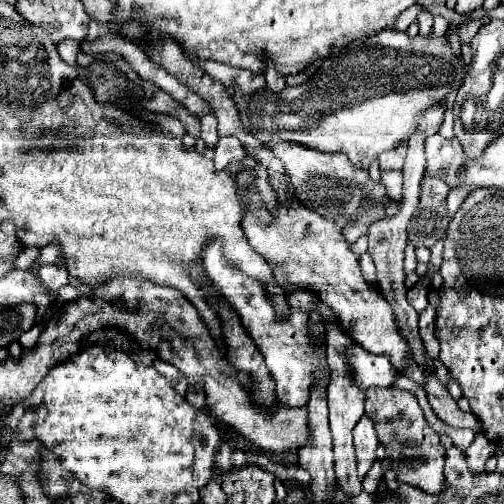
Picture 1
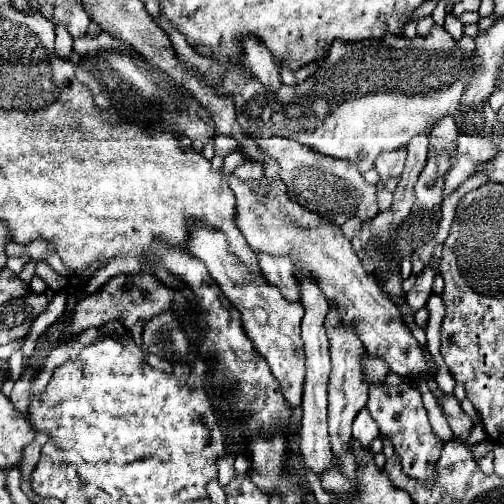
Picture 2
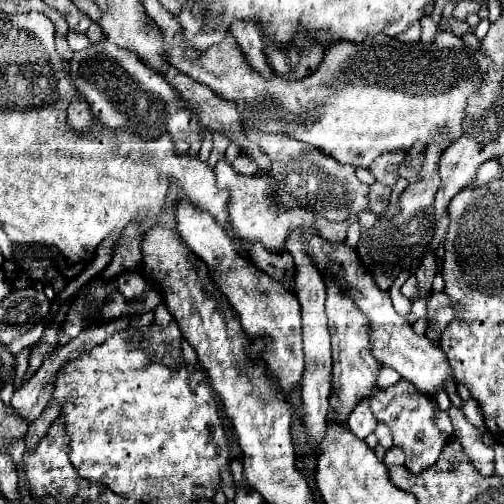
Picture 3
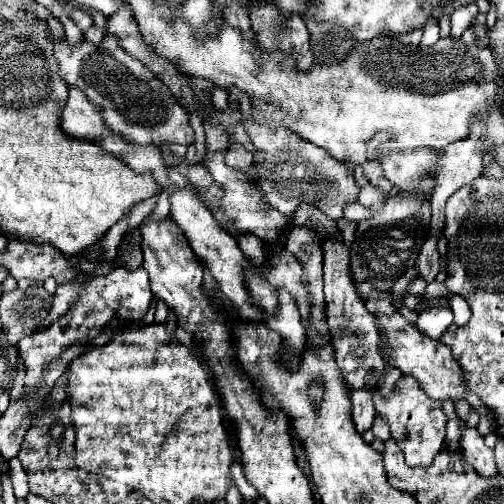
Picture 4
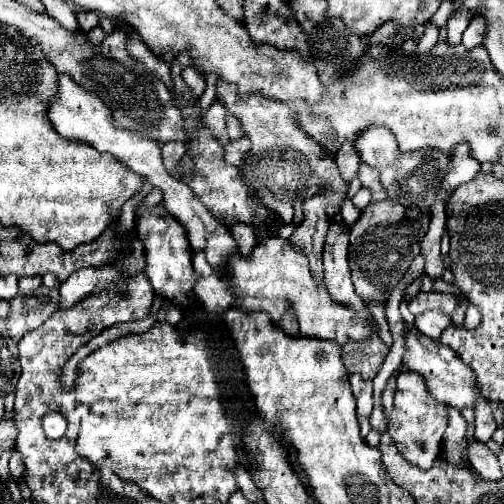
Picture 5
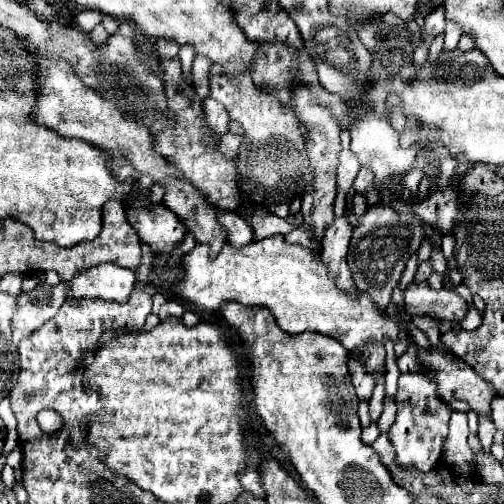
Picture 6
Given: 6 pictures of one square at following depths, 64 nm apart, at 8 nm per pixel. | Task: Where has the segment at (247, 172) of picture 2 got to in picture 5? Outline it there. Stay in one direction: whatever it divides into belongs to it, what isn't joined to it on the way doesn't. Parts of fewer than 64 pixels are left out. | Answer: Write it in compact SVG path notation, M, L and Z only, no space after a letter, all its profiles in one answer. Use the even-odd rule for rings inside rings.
M242 136L242 138L238 138L238 140L228 140L228 142L224 144L224 160L226 160L228 164L238 166L238 164L242 164L244 154L246 154L248 150L250 150L250 140L248 140L246 136Z

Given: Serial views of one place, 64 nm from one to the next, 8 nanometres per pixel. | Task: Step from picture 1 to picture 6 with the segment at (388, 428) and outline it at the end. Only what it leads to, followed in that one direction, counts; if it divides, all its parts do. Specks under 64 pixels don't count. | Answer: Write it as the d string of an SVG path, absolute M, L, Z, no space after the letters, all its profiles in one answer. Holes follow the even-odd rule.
M422 374L400 375L396 401L404 401L400 402L394 426L388 432L388 438L396 450L396 464L400 468L416 468L420 472L434 470L434 466L442 458L442 448L448 436L448 420L452 410L444 400L438 398L436 382Z

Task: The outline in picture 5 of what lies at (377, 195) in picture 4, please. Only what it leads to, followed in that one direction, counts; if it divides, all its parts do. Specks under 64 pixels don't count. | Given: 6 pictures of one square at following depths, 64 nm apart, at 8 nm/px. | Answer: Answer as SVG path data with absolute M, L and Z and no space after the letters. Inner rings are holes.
M361 188L351 200L353 204L362 211L371 203L371 192L366 188Z

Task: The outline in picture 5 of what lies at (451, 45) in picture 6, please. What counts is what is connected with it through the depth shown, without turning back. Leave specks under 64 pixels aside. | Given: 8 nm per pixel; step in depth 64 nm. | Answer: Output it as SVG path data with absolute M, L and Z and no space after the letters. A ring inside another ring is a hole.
M460 12L452 14L448 20L448 44L460 44L462 32L466 30L468 24L470 24L470 20L464 20L464 16L460 16Z

